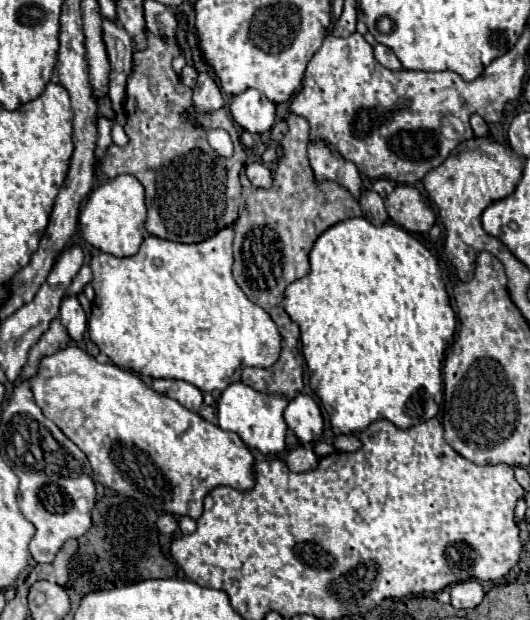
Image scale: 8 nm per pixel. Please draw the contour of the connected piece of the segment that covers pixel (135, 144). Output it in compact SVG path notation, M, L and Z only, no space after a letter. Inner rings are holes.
M145 32L145 40L147 48L133 50L133 70L127 78L123 108L127 112L125 132L129 144L111 144L99 160L99 168L111 180L119 174L131 174L143 184L147 202L145 228L149 234L187 244L201 242L237 218L241 194L239 160L243 166L247 154L225 108L203 114L195 122L181 120L181 112L191 100L191 88L187 88L171 68L171 60L179 56L177 40L153 32ZM213 128L229 132L235 144L231 158L219 156L209 146L207 132Z

